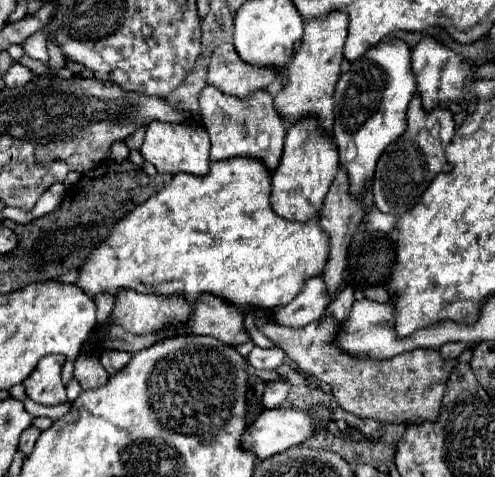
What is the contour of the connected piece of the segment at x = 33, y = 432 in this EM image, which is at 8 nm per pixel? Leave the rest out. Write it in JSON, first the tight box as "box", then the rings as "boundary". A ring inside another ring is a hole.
{"box":[19,426,41,456],"boundary":[[[27,426],[25,430],[23,430],[23,434],[21,434],[21,442],[19,442],[19,450],[27,456],[31,450],[33,450],[33,444],[37,442],[37,438],[39,438],[39,434],[41,434],[41,430],[37,428],[37,426]]]}

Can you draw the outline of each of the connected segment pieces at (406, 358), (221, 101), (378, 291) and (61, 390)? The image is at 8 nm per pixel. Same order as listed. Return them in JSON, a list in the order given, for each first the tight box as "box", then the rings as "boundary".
[{"box":[257,318,472,424],"boundary":[[[257,318],[257,324],[261,332],[269,336],[275,346],[279,346],[303,370],[329,382],[333,386],[333,396],[343,410],[379,422],[421,424],[427,420],[437,420],[445,384],[452,369],[459,362],[469,362],[472,358],[471,349],[463,352],[459,358],[443,359],[439,350],[417,348],[387,360],[355,360],[353,356],[339,352],[339,348],[335,348],[331,342],[331,336],[339,328],[339,322],[333,318],[319,318],[305,328],[279,326],[269,318]]]},{"box":[199,86,287,172],"boundary":[[[207,86],[199,96],[199,106],[205,128],[211,136],[211,162],[249,156],[263,162],[269,172],[275,172],[283,154],[287,126],[281,116],[275,114],[273,96],[269,92],[255,92],[251,100],[231,100],[231,96],[223,96],[217,88]]]},{"box":[363,286,391,303],"boundary":[[[383,286],[367,287],[363,290],[363,293],[367,299],[380,303],[388,303],[391,299],[386,288]]]},{"box":[25,354,67,406],"boundary":[[[49,354],[39,360],[33,372],[27,376],[25,390],[31,400],[37,404],[53,406],[67,401],[66,386],[62,382],[61,372],[66,363],[63,355]]]}]

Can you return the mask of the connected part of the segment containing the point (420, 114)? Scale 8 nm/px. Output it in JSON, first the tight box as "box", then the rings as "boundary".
{"box":[373,94,453,216],"boundary":[[[415,94],[407,108],[407,132],[395,144],[391,144],[391,148],[387,148],[387,152],[383,152],[383,156],[379,158],[379,168],[375,170],[373,184],[375,206],[381,212],[397,216],[411,210],[421,200],[431,180],[437,174],[451,170],[451,166],[445,164],[445,146],[451,142],[453,134],[453,114],[445,108],[433,108],[431,112],[425,112],[421,108],[419,96]]]}

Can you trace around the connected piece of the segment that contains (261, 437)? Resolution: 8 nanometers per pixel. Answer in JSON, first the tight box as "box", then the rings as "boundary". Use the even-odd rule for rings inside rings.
{"box":[241,406,329,460],"boundary":[[[317,406],[313,412],[307,410],[295,410],[295,408],[273,408],[263,410],[243,432],[241,436],[241,448],[251,452],[257,460],[265,460],[273,454],[279,454],[295,444],[303,444],[313,436],[315,430],[321,428],[321,420],[329,416],[329,410],[325,406]]]}

